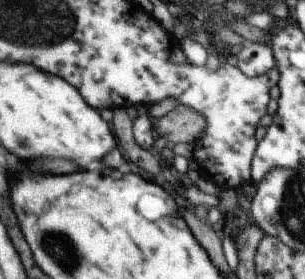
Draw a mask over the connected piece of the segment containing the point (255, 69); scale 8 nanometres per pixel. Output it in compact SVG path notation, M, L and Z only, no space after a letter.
M247 41L245 46L237 47L231 56L232 63L239 67L248 78L262 76L275 66L269 45L251 43Z

